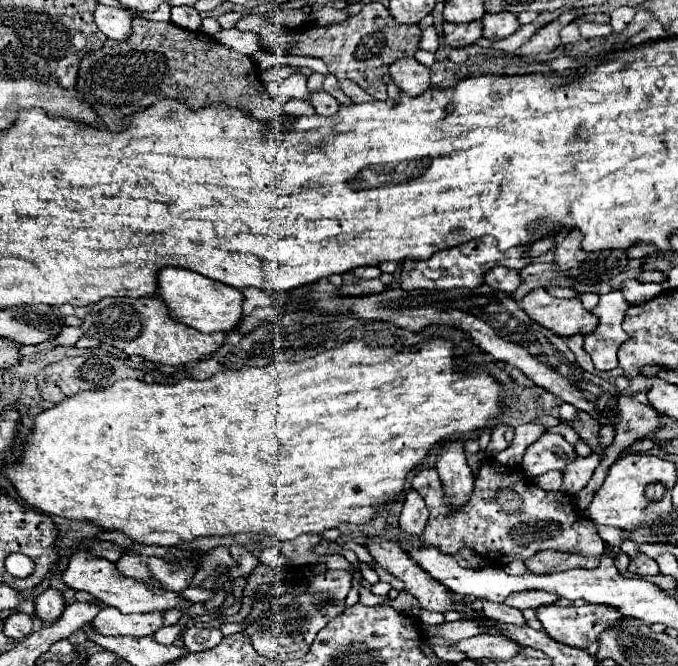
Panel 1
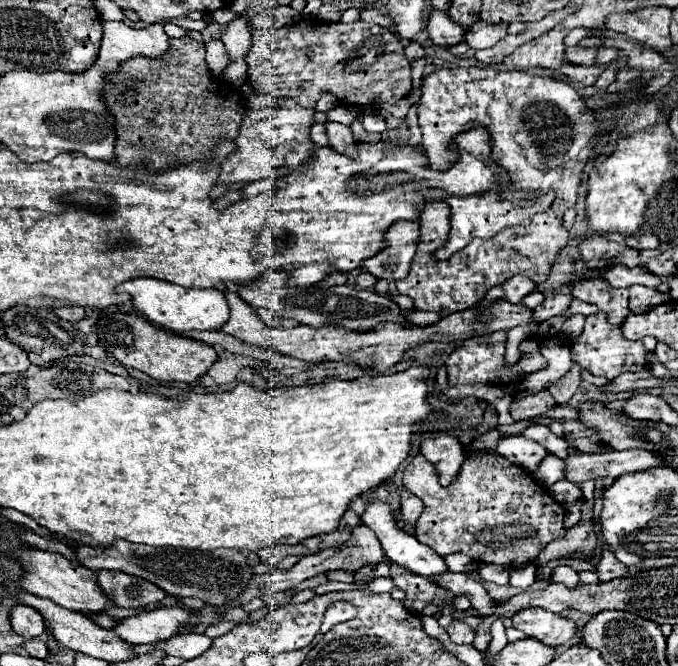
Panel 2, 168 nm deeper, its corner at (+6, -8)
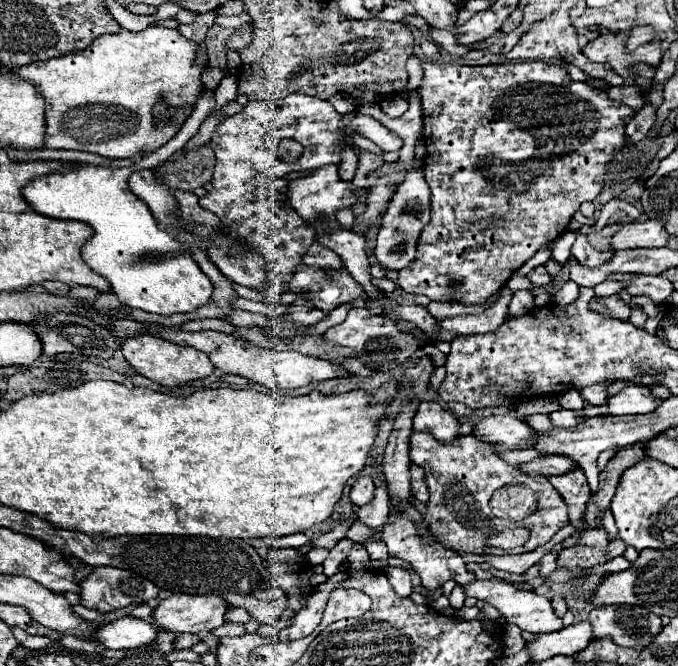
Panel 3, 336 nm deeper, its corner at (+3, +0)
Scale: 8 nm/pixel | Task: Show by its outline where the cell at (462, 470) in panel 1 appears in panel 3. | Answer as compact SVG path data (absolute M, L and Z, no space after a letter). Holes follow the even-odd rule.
M421 402L419 412L413 420L413 430L429 432L439 442L451 442L453 438L457 438L459 422L451 412L443 410L437 402Z

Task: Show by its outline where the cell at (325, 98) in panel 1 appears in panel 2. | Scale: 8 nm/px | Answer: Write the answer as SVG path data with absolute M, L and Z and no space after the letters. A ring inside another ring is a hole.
M330 120L324 126L326 126L326 136L328 136L330 146L334 146L334 150L338 150L340 154L354 156L354 148L352 148L354 136L352 136L350 128L344 124L338 124L338 122L330 122Z

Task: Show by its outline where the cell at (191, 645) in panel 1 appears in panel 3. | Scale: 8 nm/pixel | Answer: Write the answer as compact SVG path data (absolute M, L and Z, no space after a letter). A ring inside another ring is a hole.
M125 616L111 620L109 624L103 624L95 630L91 636L93 642L111 648L111 650L131 650L149 646L157 638L157 628L141 618Z

